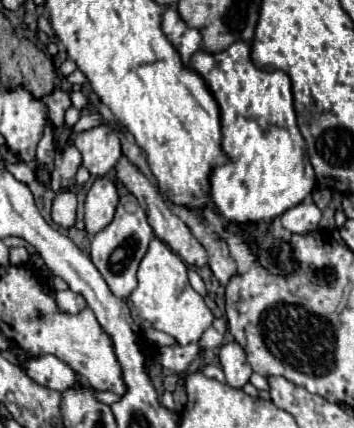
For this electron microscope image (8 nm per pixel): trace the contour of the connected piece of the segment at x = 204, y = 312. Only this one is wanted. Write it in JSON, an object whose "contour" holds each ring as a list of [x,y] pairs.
{"contour":[[[153,237],[149,243],[149,249],[145,253],[145,257],[139,263],[139,271],[137,271],[137,279],[139,285],[137,289],[131,293],[131,297],[127,299],[127,305],[131,309],[131,317],[139,327],[155,327],[159,331],[169,333],[171,337],[177,339],[179,345],[187,345],[187,343],[197,343],[199,337],[203,335],[203,331],[207,327],[211,327],[213,321],[213,313],[211,309],[205,305],[205,299],[191,287],[189,277],[187,277],[187,267],[181,261],[179,255],[175,255],[159,237]]]}

